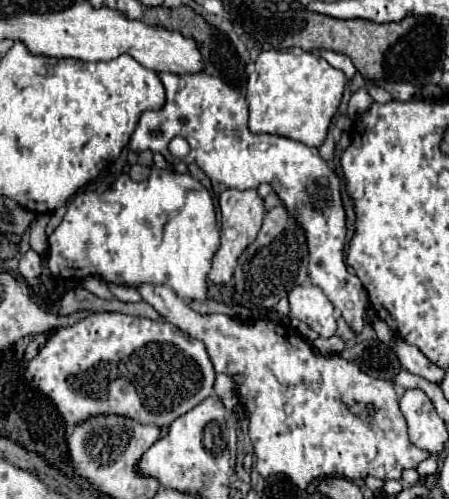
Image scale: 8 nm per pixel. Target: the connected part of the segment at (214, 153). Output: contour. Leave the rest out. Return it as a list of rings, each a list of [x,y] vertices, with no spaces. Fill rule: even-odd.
[[[160,73],[160,79],[166,87],[166,103],[158,111],[146,111],[140,117],[140,123],[130,139],[130,149],[140,153],[152,149],[170,157],[168,143],[172,137],[180,135],[190,143],[190,155],[184,163],[198,163],[202,171],[210,177],[212,189],[216,193],[234,187],[234,189],[256,189],[262,183],[270,183],[280,195],[282,203],[296,213],[296,219],[306,229],[308,237],[308,275],[314,285],[318,285],[332,305],[342,313],[348,325],[360,333],[362,315],[368,303],[368,295],[360,279],[346,269],[344,261],[344,241],[346,241],[346,215],[340,195],[340,179],[334,171],[328,169],[326,161],[310,147],[300,141],[278,137],[278,135],[256,135],[248,129],[248,103],[222,79],[208,73],[196,75],[172,75]],[[152,131],[160,135],[154,137]],[[232,131],[242,131],[244,139],[236,141]]]

